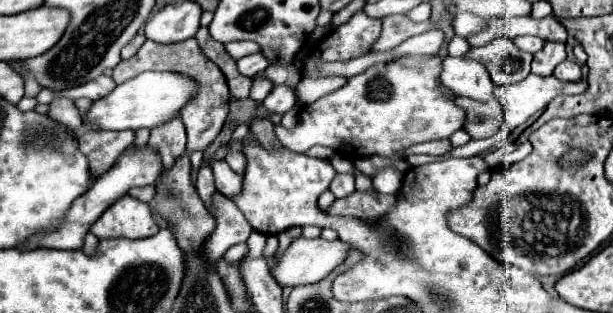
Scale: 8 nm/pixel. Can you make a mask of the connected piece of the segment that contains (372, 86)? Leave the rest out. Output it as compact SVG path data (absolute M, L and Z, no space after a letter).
M424 55L424 57L408 57L408 59L402 59L402 61L388 63L388 65L370 67L366 73L350 77L348 83L346 83L344 87L332 91L332 95L324 95L324 97L320 97L318 101L314 101L312 105L306 105L306 107L300 111L300 121L298 121L298 125L296 125L294 129L286 129L286 127L278 125L278 127L276 127L276 135L278 135L278 139L282 141L282 145L284 145L286 149L294 151L294 153L304 153L304 151L308 151L312 145L324 145L324 147L334 149L336 155L340 155L340 157L344 157L344 159L350 159L350 161L354 161L356 157L370 157L370 155L382 155L382 157L392 157L392 159L396 159L396 153L398 153L400 149L406 149L406 147L410 147L410 145L414 145L414 143L432 141L432 139L448 139L454 131L462 129L462 125L464 125L464 111L454 105L452 93L446 91L446 89L438 83L440 71L442 71L442 59L436 57L436 55L430 55L430 57L428 57L428 55Z

